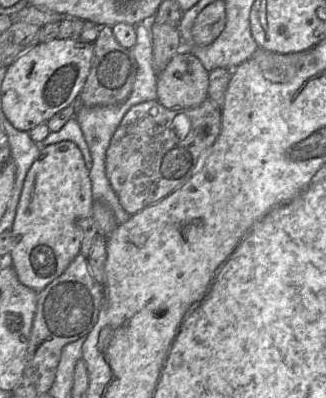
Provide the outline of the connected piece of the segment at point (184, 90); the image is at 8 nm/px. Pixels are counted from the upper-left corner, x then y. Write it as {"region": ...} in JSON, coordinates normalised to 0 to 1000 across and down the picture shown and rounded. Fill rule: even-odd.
{"region":[[[546,131],[482,188],[482,254],[509,271],[598,271],[638,246],[641,181],[580,131]]]}

